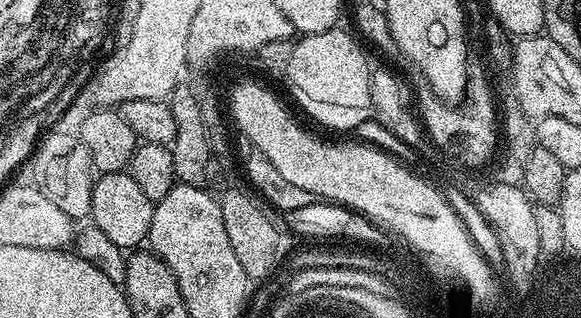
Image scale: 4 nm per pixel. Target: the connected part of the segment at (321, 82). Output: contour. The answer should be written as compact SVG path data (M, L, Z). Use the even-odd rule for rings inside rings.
M336 27L333 29L326 29L320 33L308 33L306 35L300 36L298 38L299 41L296 40L293 44L293 55L289 59L285 73L286 76L291 76L291 79L289 79L291 85L299 85L301 87L301 91L309 91L310 96L316 97L316 99L320 101L325 103L333 103L333 107L361 107L367 111L371 109L371 96L369 95L369 75L371 74L373 65L372 62L367 62L366 51L363 50L357 42L355 42L356 34L354 32L351 33L346 33L346 31L343 30L343 27Z

